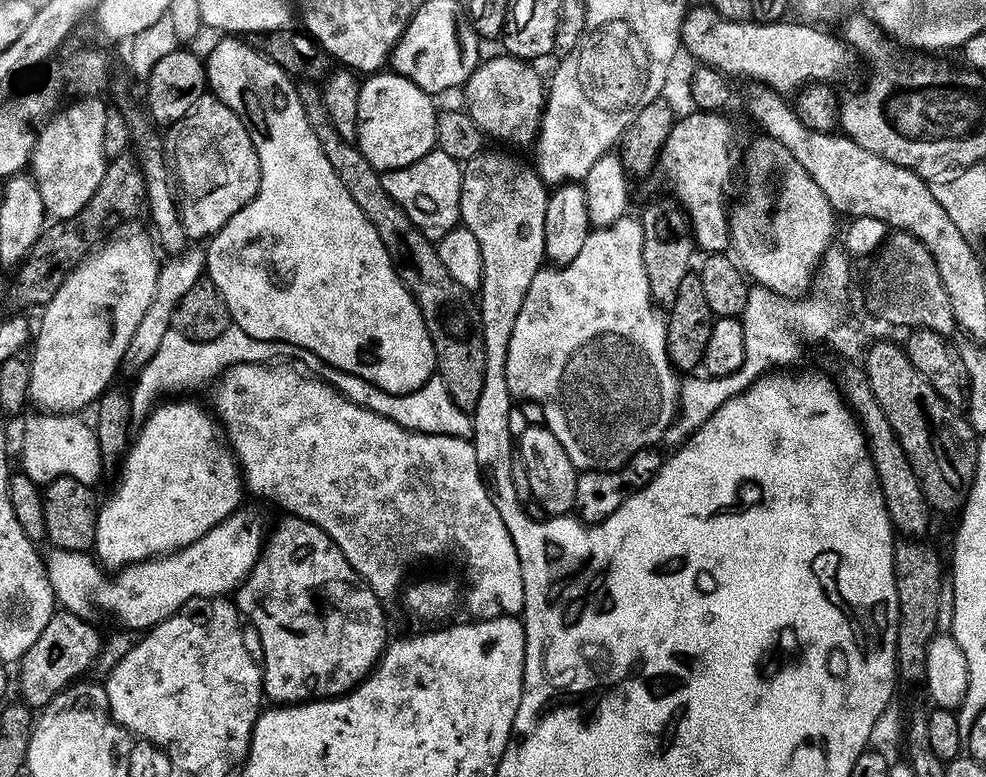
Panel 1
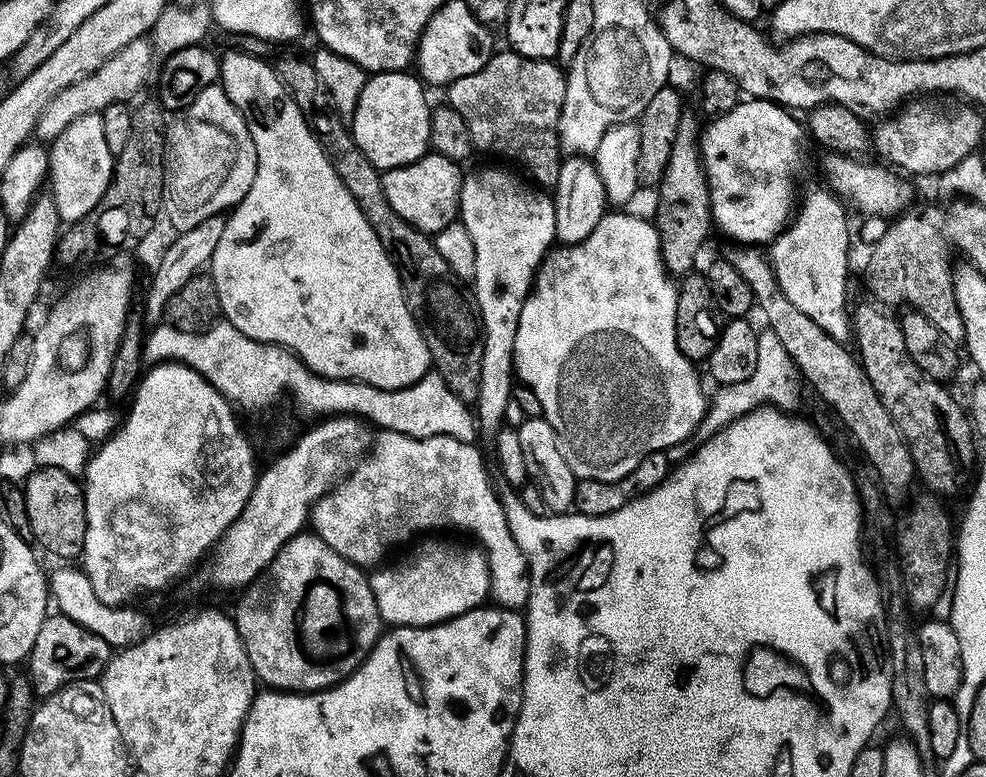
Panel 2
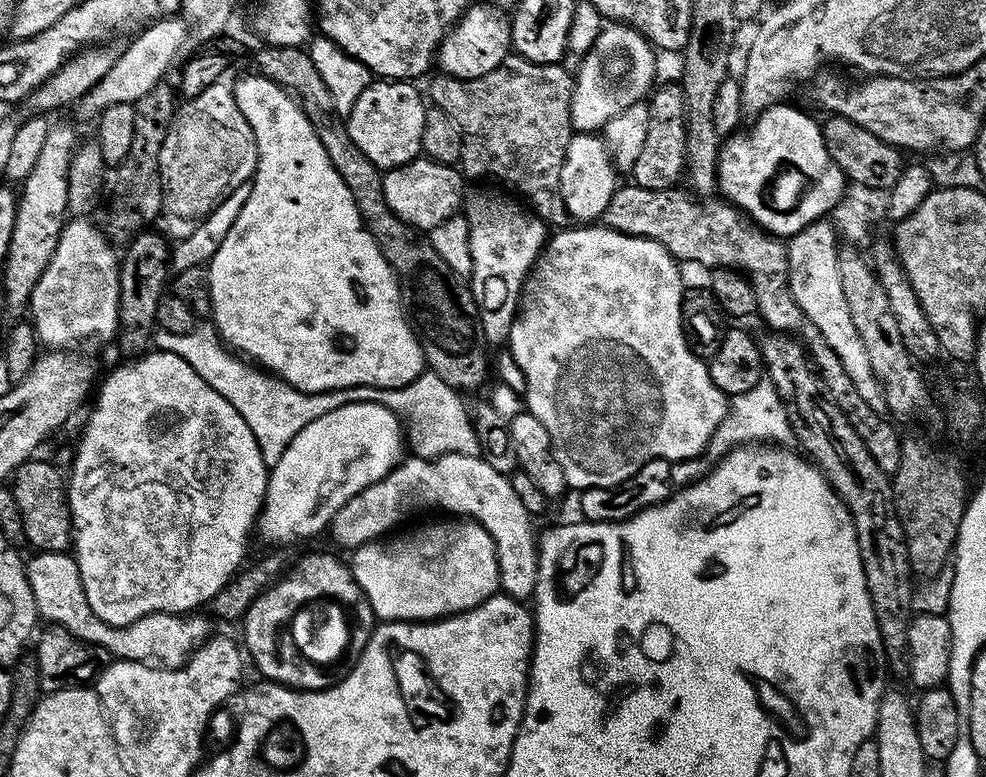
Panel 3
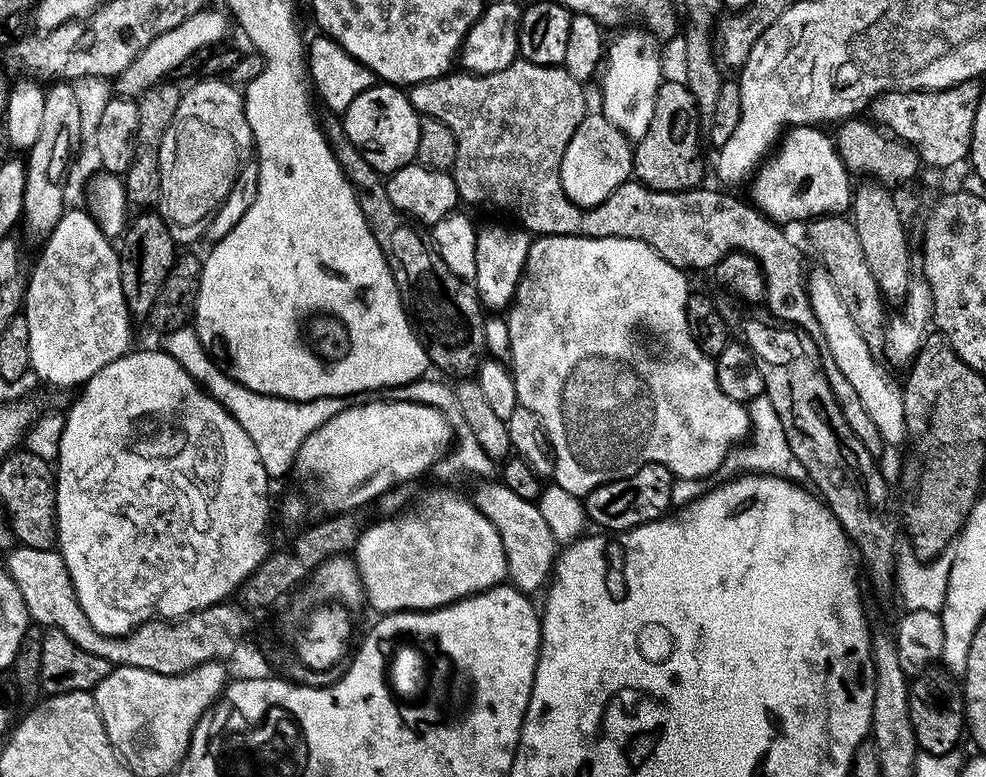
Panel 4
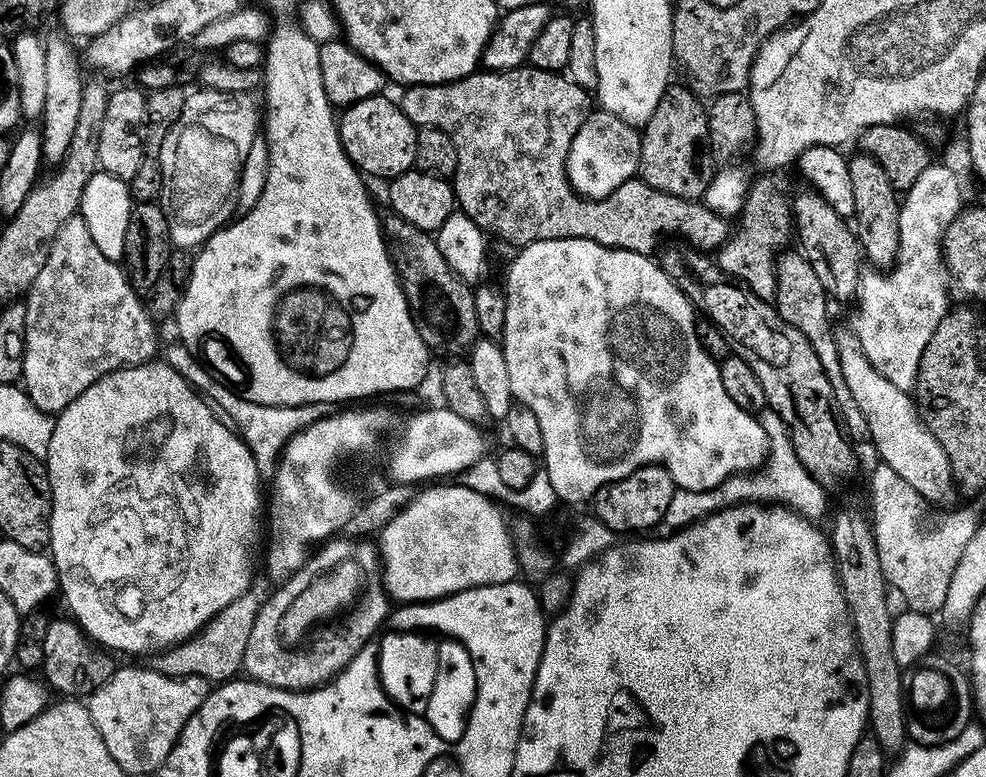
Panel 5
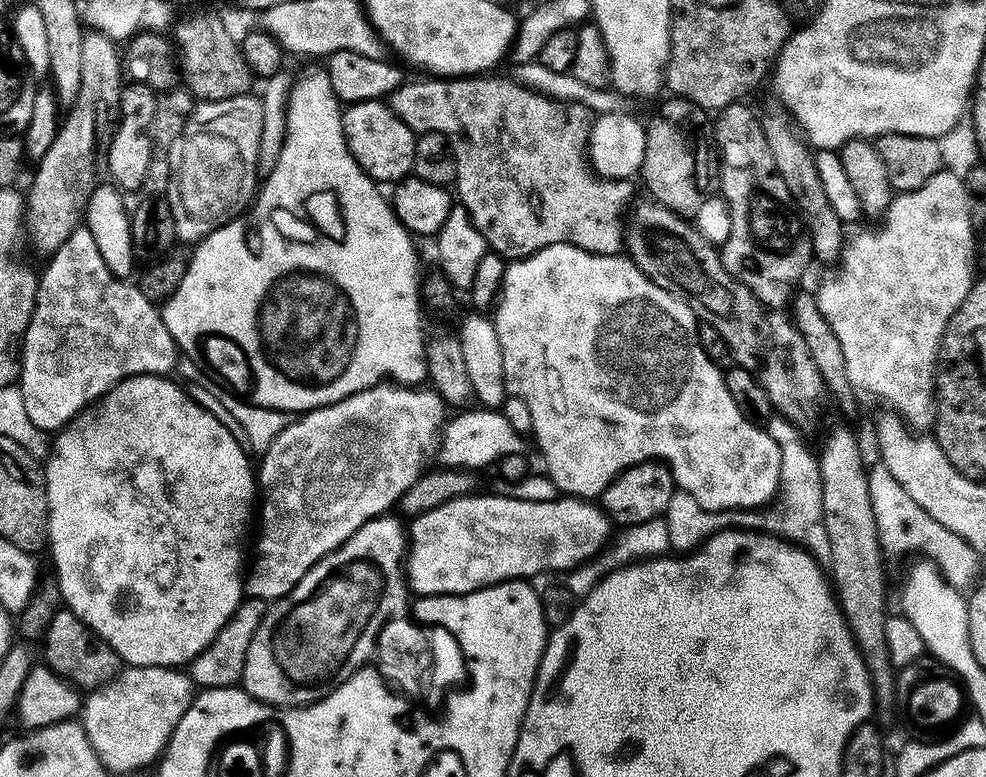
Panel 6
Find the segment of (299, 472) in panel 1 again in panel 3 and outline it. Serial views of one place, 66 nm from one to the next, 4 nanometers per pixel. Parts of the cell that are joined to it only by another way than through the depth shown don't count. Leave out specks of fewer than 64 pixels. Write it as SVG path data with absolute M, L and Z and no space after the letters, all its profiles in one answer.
M447 452L435 459L415 454L401 459L390 474L350 498L350 502L338 510L330 533L348 550L355 550L387 537L391 528L398 527L415 512L428 512L431 508L441 508L444 511L441 513L456 518L471 518L486 529L496 547L500 587L513 600L524 602L535 593L540 549L537 529L532 529L531 524L534 516L514 492L509 477L498 474L494 466L484 461L483 455Z

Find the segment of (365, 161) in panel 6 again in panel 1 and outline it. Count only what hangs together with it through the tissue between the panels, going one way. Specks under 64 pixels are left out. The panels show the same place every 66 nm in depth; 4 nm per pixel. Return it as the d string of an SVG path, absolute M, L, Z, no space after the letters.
M391 70L369 75L361 83L358 94L358 122L354 141L362 154L366 154L366 162L383 174L410 166L410 162L418 162L418 158L433 151L436 148L438 107L432 100L435 99L429 92L410 82L410 78Z

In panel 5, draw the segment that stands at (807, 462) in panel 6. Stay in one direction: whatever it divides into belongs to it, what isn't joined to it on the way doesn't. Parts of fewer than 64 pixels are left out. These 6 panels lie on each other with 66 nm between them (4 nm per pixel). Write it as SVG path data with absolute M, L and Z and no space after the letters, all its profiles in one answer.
M765 410L759 413L758 419L768 439L766 467L759 473L761 476L753 484L745 486L743 499L748 502L755 501L757 498L764 502L775 502L777 505L791 508L806 520L820 522L824 511L828 508L829 493L809 474L806 466L802 466L802 462L798 462L798 454L794 454L790 434L786 430L782 418L778 418L776 412Z

